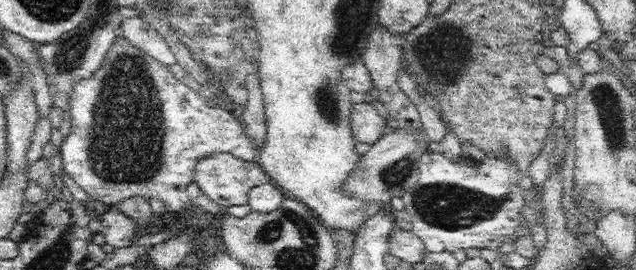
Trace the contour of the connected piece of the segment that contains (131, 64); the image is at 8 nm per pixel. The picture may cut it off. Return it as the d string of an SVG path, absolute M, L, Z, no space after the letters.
M122 35L122 38L116 39L112 48L105 54L103 65L96 70L96 73L90 78L79 80L75 84L73 93L71 94L70 104L71 109L69 112L72 114L71 134L66 139L63 139L61 143L63 171L68 174L68 178L72 182L76 183L88 194L87 197L91 197L96 201L102 201L107 206L115 206L120 201L129 197L142 196L149 200L152 197L156 197L165 203L167 212L179 213L183 209L190 208L193 205L187 193L187 187L194 182L194 175L196 175L195 167L198 160L222 152L231 153L244 161L250 162L256 161L258 157L256 142L246 135L245 129L242 128L239 119L234 115L234 110L207 107L206 101L201 98L197 91L186 87L182 81L178 80L168 70L168 66L158 62L156 59L148 56L148 54L142 54L142 50L136 48L136 46L132 46L128 42L128 39L124 38L124 35Z

